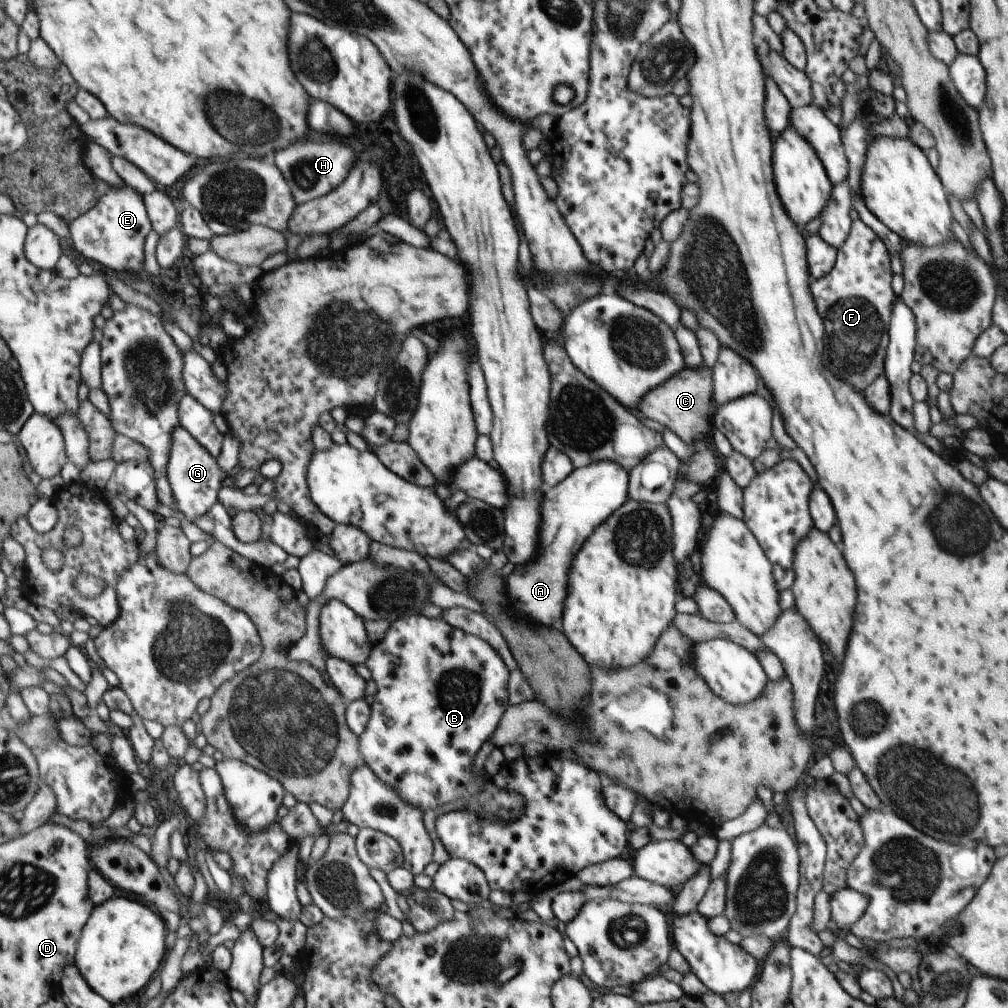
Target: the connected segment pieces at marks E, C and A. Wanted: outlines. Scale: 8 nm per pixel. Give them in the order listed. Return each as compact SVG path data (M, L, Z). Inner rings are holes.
M112 185L111 190L104 196L98 207L74 220L69 228L75 248L88 260L98 262L116 271L128 271L135 276L138 276L138 274L147 276L144 271L144 258L146 258L144 246L146 246L148 234L155 229L149 216L145 196L138 189L129 185Z
M705 364L700 369L685 368L672 376L660 388L654 388L650 396L646 396L646 404L638 408L644 416L659 422L662 426L670 429L676 436L680 437L687 445L694 442L702 442L708 434L712 434L712 380L711 370Z
M601 461L575 469L563 483L547 490L545 503L541 505L541 516L546 516L542 520L542 552L534 564L522 566L506 578L508 596L518 612L544 626L550 626L554 618L562 616L572 556L594 528L600 527L626 503L628 495L629 472L616 461Z

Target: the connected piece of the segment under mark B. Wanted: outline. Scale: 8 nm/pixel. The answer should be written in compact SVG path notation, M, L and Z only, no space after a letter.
M425 615L406 616L400 618L390 624L384 639L372 646L369 658L364 662L366 668L370 671L372 679L377 687L377 694L370 700L370 715L365 728L365 732L359 735L360 752L364 756L365 765L372 769L389 788L397 789L397 792L409 802L413 808L420 809L421 812L428 810L436 810L444 804L452 802L452 800L464 800L464 808L468 813L477 813L478 817L493 817L497 820L510 820L510 818L518 818L524 812L524 800L522 794L517 791L504 790L492 784L492 778L484 776L484 774L474 774L472 770L472 762L476 752L480 750L480 746L492 736L492 732L496 726L500 726L500 716L504 716L508 710L508 666L502 662L504 658L496 654L496 650L492 650L493 646L487 644L480 637L470 635L461 629L453 628L452 625L440 619L427 618Z

